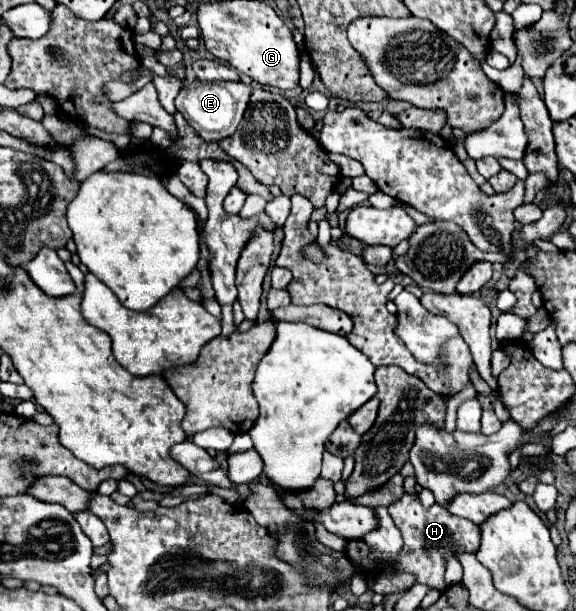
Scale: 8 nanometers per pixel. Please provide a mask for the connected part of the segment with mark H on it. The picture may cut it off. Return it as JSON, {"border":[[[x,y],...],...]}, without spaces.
{"border":[[[403,493],[399,499],[395,499],[389,505],[389,513],[405,539],[401,553],[391,563],[373,559],[371,549],[365,545],[363,539],[347,539],[345,555],[367,579],[377,575],[393,577],[397,573],[411,573],[415,575],[415,583],[425,583],[429,587],[443,591],[447,587],[443,575],[445,575],[445,565],[449,557],[455,557],[459,553],[475,553],[479,549],[479,527],[475,523],[463,517],[455,517],[439,503],[431,507],[423,507],[419,493]]]}

